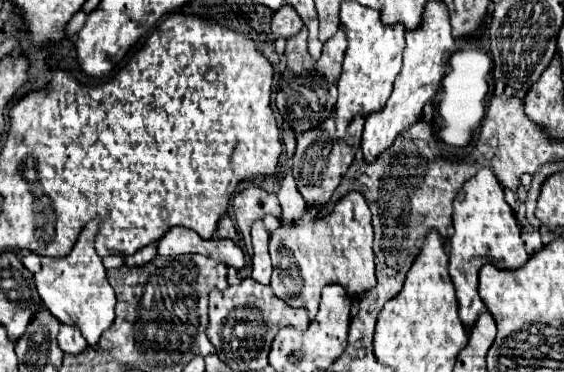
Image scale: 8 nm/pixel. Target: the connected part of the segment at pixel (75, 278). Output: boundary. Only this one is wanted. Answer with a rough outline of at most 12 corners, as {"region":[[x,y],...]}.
{"region":[[89,221],[63,259],[43,257],[37,291],[87,345],[115,319],[115,291]]}

